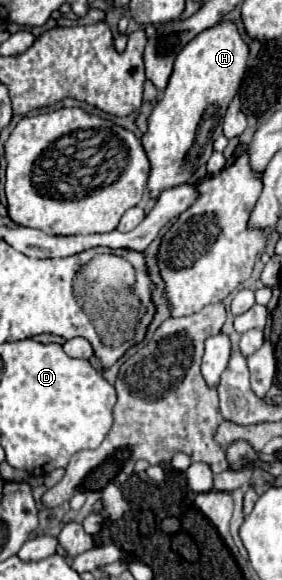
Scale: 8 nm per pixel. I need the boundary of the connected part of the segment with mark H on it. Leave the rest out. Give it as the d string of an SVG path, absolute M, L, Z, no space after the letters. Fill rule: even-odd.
M221 20L213 28L207 28L179 52L169 84L149 116L149 130L141 138L151 164L147 180L149 196L157 198L165 188L189 182L193 172L205 166L213 152L213 140L221 134L223 114L243 82L247 60L249 46L233 20ZM207 118L213 118L213 128L203 134L199 130Z

